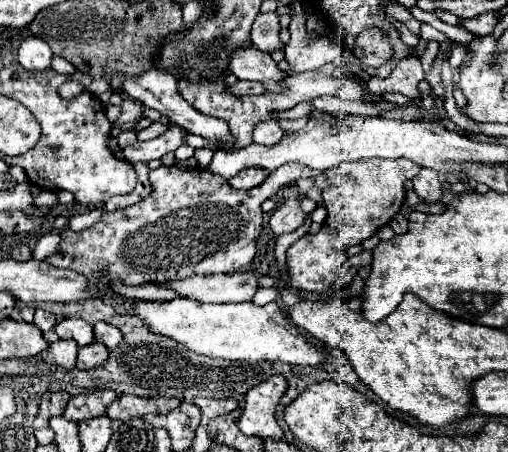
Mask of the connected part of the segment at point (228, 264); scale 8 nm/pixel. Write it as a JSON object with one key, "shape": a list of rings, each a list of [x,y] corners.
{"shape":[[[161,165],[159,169],[149,171],[153,193],[147,199],[143,199],[133,207],[107,213],[99,223],[95,223],[93,227],[81,233],[63,229],[59,249],[47,257],[47,263],[57,269],[73,269],[91,279],[99,277],[101,273],[107,273],[113,281],[95,281],[95,285],[107,285],[107,287],[113,287],[115,281],[123,285],[147,285],[147,283],[179,281],[191,275],[235,273],[241,271],[241,267],[255,257],[255,243],[263,229],[261,203],[273,197],[277,189],[283,187],[285,183],[297,181],[299,177],[317,177],[319,173],[321,171],[307,169],[303,165],[283,165],[281,169],[275,169],[257,189],[237,191],[231,189],[231,185],[225,179],[205,173],[197,167],[181,171],[175,165],[173,167]]]}

